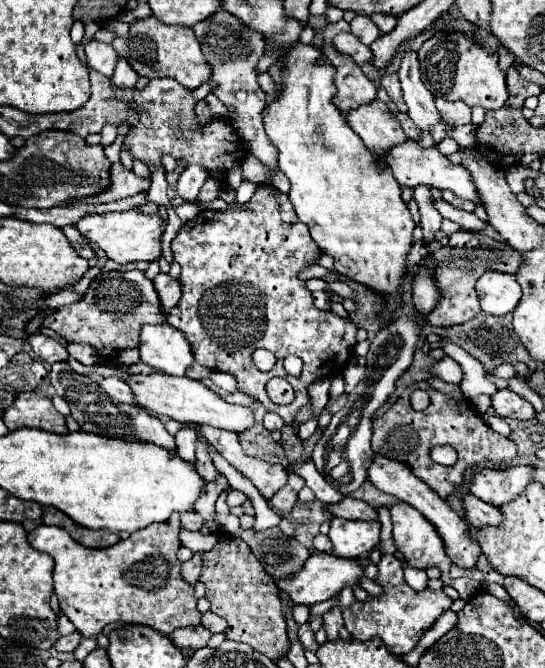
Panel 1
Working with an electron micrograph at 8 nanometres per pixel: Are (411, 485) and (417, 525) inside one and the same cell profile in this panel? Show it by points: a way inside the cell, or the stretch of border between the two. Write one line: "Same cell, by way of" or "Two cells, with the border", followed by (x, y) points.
Two cells, with the border (398, 501), (406, 502), (415, 510), (419, 510), (435, 527), (437, 534), (443, 541), (446, 555), (454, 565)

